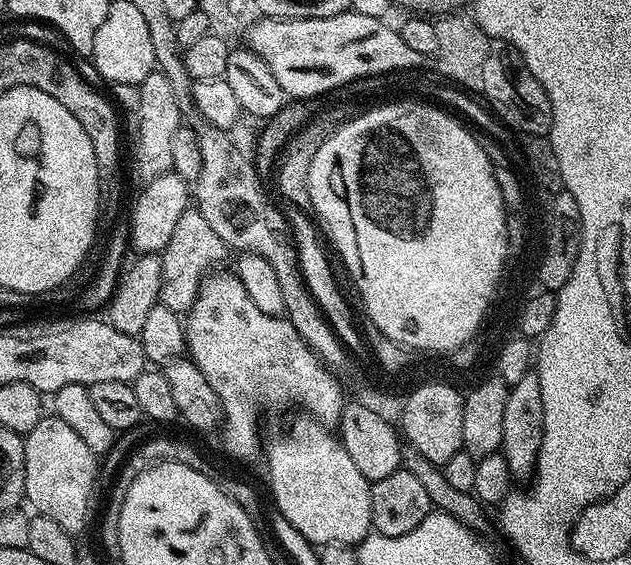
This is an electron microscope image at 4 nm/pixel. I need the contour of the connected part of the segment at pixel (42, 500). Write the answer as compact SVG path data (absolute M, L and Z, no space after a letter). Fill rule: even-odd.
M52 415L42 416L30 433L24 434L25 443L25 501L37 508L47 519L55 519L63 531L80 535L89 521L89 504L93 501L93 484L97 481L98 458L87 451L83 439Z

